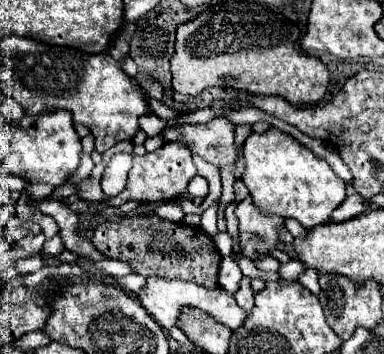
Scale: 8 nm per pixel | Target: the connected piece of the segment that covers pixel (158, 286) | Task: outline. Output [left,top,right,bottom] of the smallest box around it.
[137,276,245,330]

